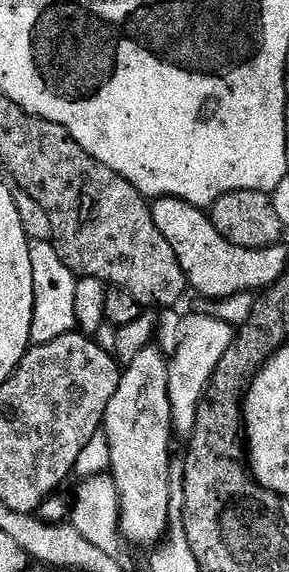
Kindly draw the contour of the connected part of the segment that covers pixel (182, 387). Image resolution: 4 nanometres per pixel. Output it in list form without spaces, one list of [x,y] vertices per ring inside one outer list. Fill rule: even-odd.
[[[203,313],[188,315],[184,320],[184,337],[178,353],[170,356],[168,364],[168,388],[170,389],[170,413],[172,429],[177,436],[187,437],[194,433],[194,423],[198,421],[198,407],[208,388],[208,382],[222,361],[222,353],[232,347],[234,338],[233,324],[218,321]]]

